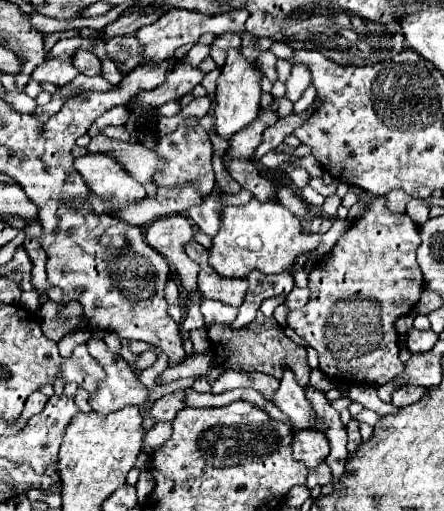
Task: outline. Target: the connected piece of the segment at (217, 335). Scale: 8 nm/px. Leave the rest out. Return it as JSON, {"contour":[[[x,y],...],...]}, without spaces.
{"contour":[[[258,312],[254,322],[250,322],[244,328],[238,328],[238,330],[214,324],[208,332],[208,338],[210,338],[210,344],[212,344],[214,362],[216,362],[216,372],[212,372],[208,376],[210,382],[220,374],[218,370],[222,370],[222,368],[272,374],[276,378],[282,378],[282,366],[288,366],[288,368],[292,368],[292,372],[296,374],[296,380],[300,384],[308,384],[312,368],[306,362],[306,350],[300,344],[292,342],[282,332],[282,328],[278,326],[278,322],[274,318],[266,318],[264,314]]]}

